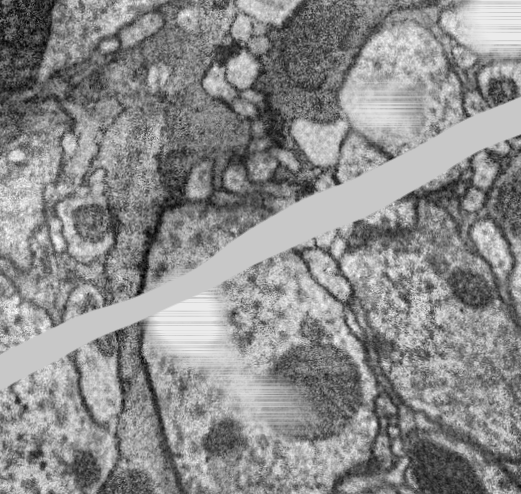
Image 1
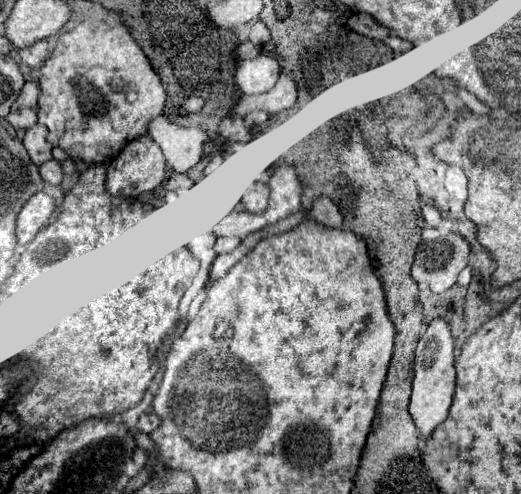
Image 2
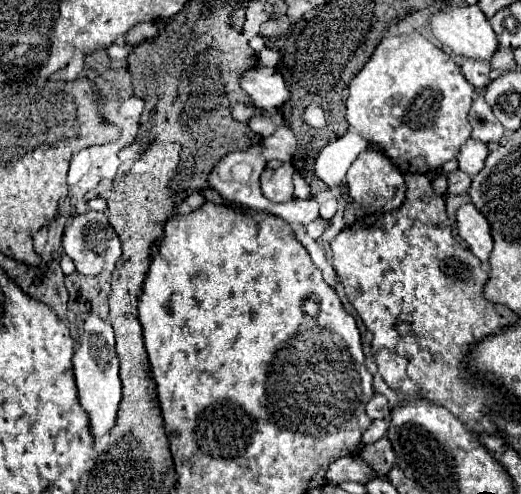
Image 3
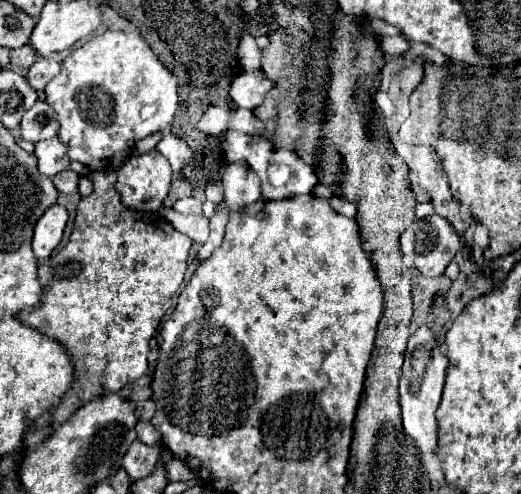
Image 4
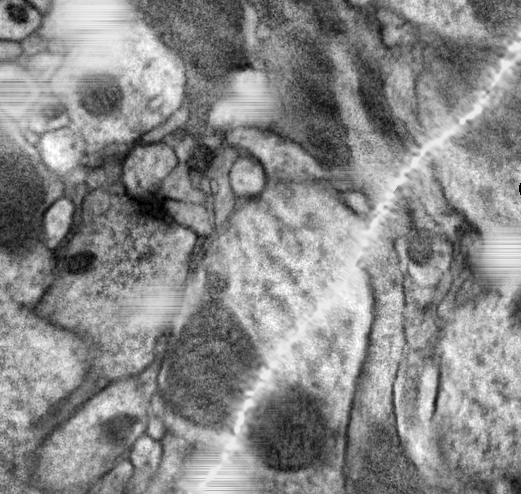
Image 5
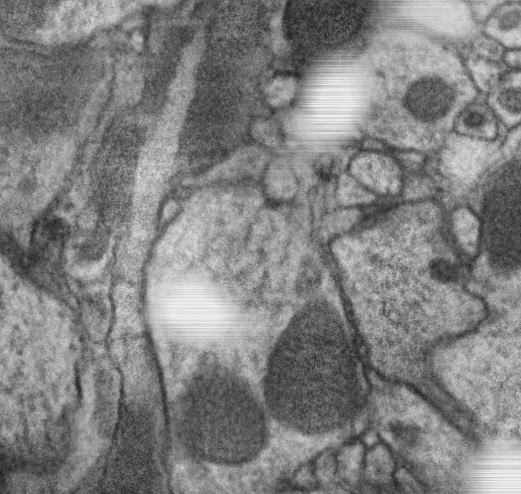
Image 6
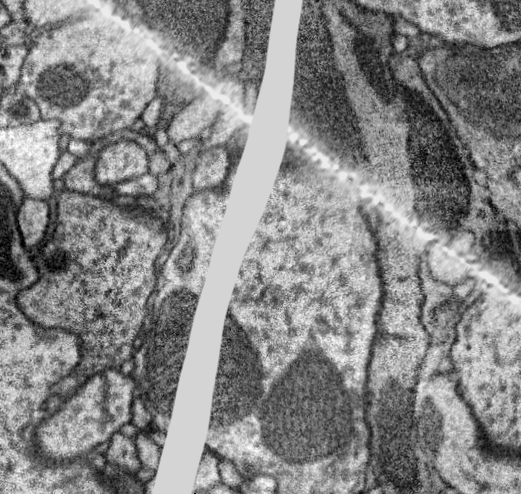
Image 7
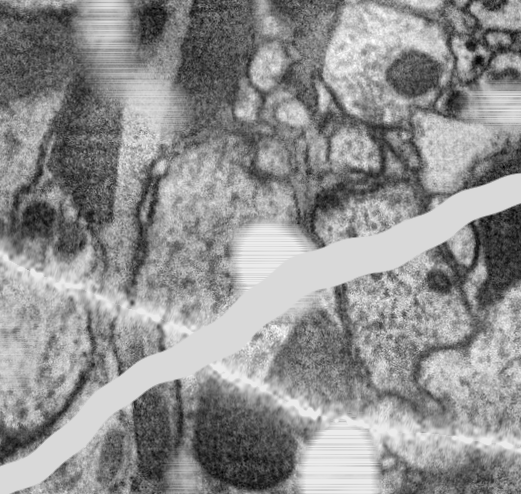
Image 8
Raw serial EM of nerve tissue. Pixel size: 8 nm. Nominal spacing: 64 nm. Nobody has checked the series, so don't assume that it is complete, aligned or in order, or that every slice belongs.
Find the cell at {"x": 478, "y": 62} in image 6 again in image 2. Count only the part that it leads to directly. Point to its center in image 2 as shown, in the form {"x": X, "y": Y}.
{"x": 34, "y": 55}

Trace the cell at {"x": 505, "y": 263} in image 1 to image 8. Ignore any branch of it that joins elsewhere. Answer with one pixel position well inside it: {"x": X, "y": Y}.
{"x": 460, "y": 241}

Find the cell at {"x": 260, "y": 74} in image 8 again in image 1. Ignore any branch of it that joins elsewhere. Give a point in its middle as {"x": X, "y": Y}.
{"x": 244, "y": 70}

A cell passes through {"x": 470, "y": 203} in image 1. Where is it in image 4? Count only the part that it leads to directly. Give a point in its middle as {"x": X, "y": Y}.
{"x": 67, "y": 182}

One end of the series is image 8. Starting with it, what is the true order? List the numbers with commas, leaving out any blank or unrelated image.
8, 7, 6, 5, 4, 3, 2, 1

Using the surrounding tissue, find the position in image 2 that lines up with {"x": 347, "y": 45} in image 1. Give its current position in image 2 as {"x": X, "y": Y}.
{"x": 154, "y": 52}

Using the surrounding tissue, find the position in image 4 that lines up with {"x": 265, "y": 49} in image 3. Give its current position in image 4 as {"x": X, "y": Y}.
{"x": 255, "y": 49}

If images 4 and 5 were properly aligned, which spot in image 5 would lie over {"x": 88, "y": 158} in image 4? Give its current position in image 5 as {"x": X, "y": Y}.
{"x": 94, "y": 150}

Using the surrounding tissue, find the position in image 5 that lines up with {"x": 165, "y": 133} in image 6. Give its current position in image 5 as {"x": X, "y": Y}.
{"x": 361, "y": 125}

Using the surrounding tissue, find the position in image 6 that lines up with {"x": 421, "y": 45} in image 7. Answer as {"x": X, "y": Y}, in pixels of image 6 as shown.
{"x": 117, "y": 37}

